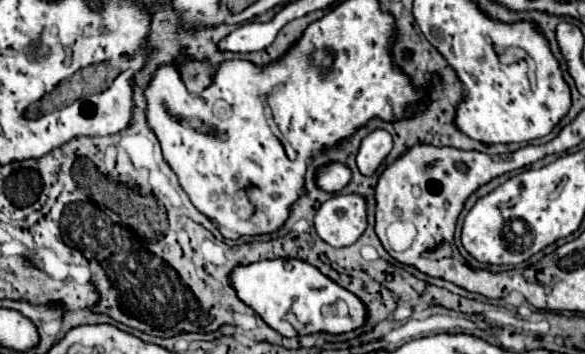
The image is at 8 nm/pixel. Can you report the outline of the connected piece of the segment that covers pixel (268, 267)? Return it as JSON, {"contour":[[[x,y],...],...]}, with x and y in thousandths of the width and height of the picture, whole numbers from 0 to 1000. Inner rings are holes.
{"contour":[[[458,732],[448,743],[410,749],[397,766],[393,794],[407,839],[485,952],[530,941],[581,946],[619,924],[629,895],[626,862],[605,828],[591,822],[537,749],[513,732]],[[489,884],[503,884],[503,895],[516,912],[513,935],[489,907]]]}

